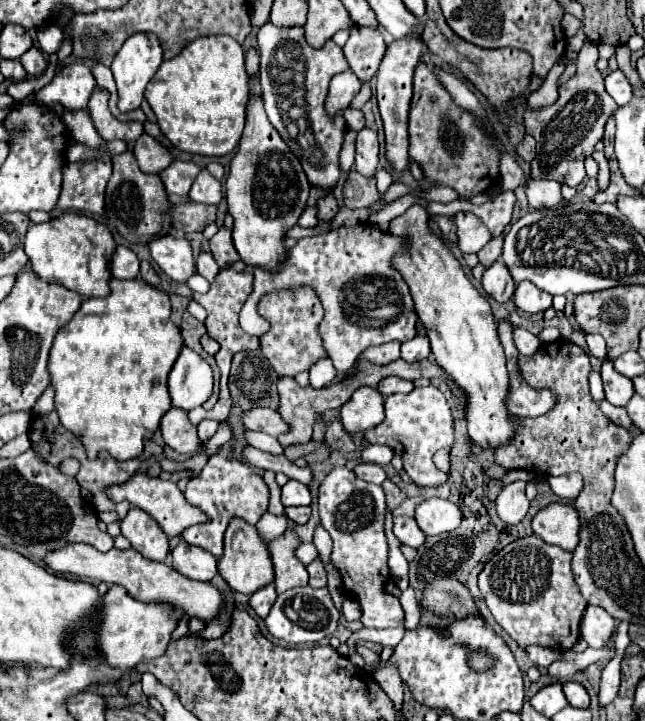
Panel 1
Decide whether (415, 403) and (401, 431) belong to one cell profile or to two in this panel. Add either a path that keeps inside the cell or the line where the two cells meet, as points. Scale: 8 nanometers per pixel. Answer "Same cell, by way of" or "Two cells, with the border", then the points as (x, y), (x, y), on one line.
Same cell, by way of (398, 411)

